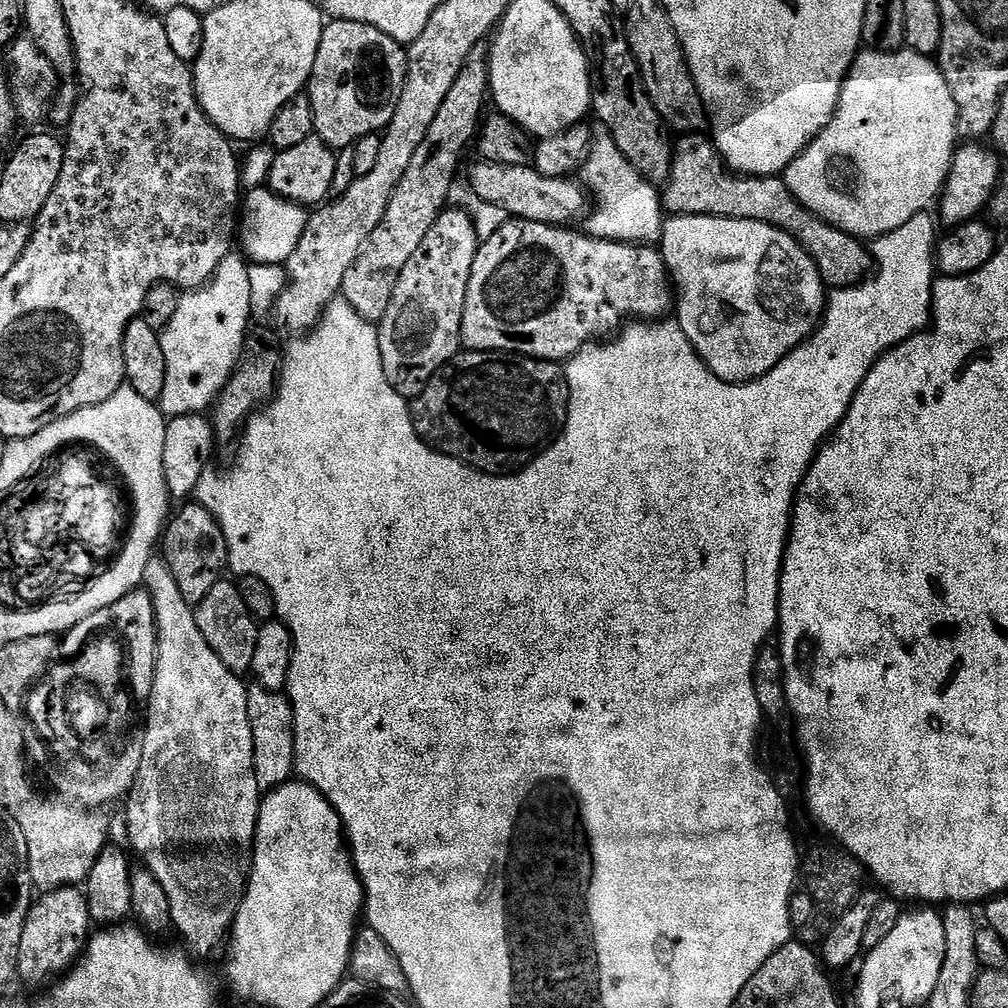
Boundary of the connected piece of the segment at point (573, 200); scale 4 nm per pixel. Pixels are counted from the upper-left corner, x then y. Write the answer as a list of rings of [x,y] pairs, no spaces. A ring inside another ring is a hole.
[[[476,162],[469,174],[472,183],[471,195],[482,202],[498,206],[509,217],[522,220],[533,220],[543,224],[557,226],[575,225],[575,220],[583,221],[590,212],[590,196],[579,183],[572,178],[546,178],[537,172],[535,167],[498,166]]]

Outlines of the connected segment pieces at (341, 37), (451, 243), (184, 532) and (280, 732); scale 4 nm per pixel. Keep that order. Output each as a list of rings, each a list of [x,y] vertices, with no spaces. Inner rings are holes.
[[[349,20],[325,23],[322,42],[318,46],[318,58],[314,58],[314,70],[306,85],[308,97],[314,106],[315,135],[329,148],[339,150],[353,147],[363,136],[383,133],[394,118],[394,110],[398,110],[398,98],[402,98],[407,69],[408,53],[405,45],[382,34],[382,30]]]
[[[452,206],[441,212],[438,222],[434,222],[417,252],[406,262],[398,286],[394,286],[390,310],[386,310],[378,325],[384,373],[400,396],[415,398],[436,371],[461,351],[462,310],[477,247],[472,217]]]
[[[195,502],[185,503],[181,508],[184,509],[177,516],[175,513],[167,521],[162,533],[162,559],[170,566],[174,574],[174,582],[178,582],[178,590],[182,590],[182,598],[186,598],[188,604],[195,606],[202,602],[202,598],[206,598],[206,594],[210,594],[210,590],[214,590],[214,586],[225,575],[228,547],[220,524],[212,517],[210,510],[206,510],[201,504]]]
[[[261,684],[248,688],[248,717],[254,734],[254,774],[262,790],[271,790],[289,783],[296,767],[296,735],[292,704],[283,691],[271,692]]]

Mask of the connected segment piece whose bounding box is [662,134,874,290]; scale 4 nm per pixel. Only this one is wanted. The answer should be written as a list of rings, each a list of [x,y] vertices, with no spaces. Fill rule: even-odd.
[[[684,134],[675,141],[672,153],[672,169],[662,185],[662,208],[669,217],[673,216],[725,216],[731,220],[753,220],[766,222],[770,226],[788,232],[808,251],[822,282],[829,289],[853,288],[873,271],[874,261],[869,249],[857,237],[847,236],[842,230],[830,226],[806,210],[790,194],[780,176],[741,176],[731,171],[716,145],[704,134]]]

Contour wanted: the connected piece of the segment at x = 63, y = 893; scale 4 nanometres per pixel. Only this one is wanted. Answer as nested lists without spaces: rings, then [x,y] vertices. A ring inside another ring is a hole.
[[[79,887],[41,891],[33,899],[32,908],[22,926],[22,946],[18,946],[16,963],[19,979],[28,984],[47,985],[63,976],[84,955],[93,928],[88,897]]]

